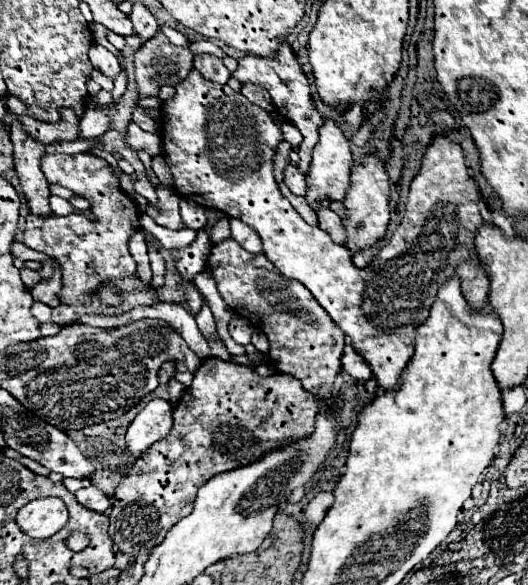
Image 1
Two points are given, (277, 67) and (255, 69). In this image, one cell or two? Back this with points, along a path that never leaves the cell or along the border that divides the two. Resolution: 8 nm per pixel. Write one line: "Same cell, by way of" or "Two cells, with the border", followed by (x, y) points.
Same cell, by way of (266, 62), (252, 63)

